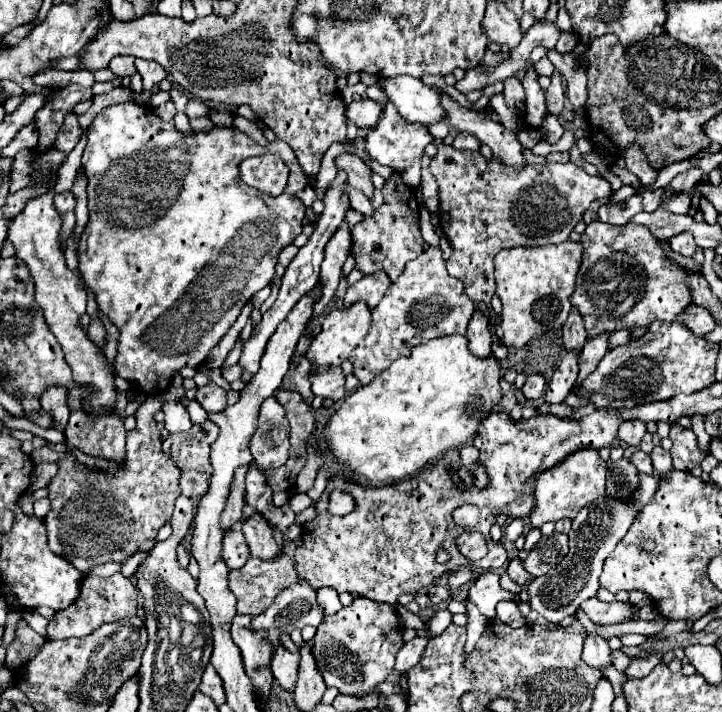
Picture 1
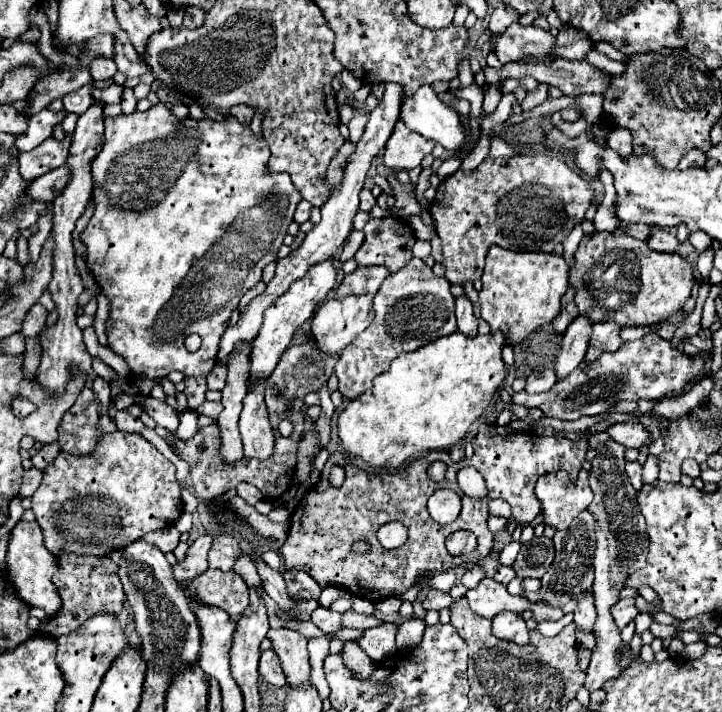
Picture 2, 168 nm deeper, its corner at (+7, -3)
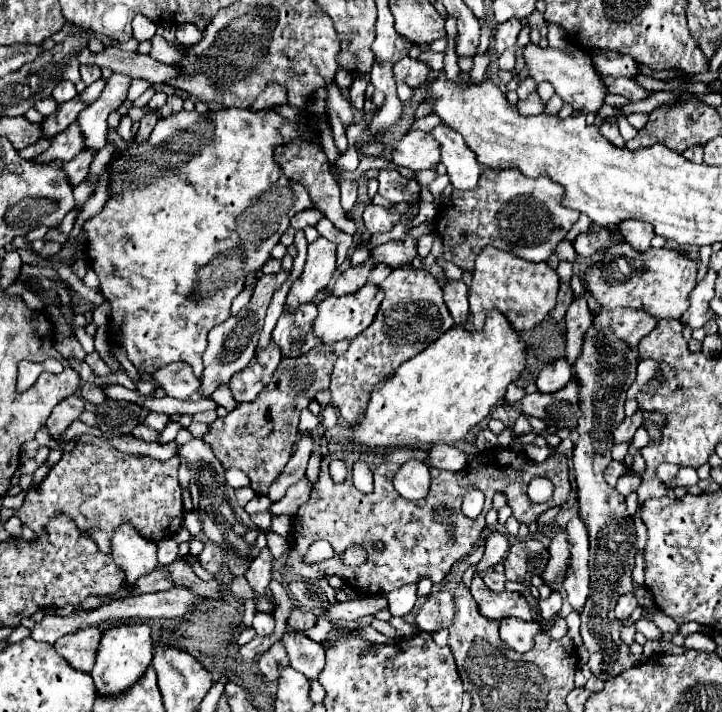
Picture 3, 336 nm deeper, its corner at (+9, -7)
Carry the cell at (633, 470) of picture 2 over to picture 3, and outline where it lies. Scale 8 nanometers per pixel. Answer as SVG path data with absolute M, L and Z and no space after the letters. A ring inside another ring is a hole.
M625 474L618 479L616 490L624 495L624 497L627 497L630 493L636 491L641 481L642 478L640 476ZM632 487L634 487L634 489L632 489Z

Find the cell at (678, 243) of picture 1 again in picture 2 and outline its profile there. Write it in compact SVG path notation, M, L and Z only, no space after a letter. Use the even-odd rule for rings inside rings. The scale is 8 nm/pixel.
M652 227L648 237L648 247L652 247L652 251L678 251L680 243L676 239L676 229Z

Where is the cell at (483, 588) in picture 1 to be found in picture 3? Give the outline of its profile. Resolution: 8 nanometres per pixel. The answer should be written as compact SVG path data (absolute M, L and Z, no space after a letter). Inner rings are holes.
M474 575L470 593L474 601L478 603L478 611L488 619L502 621L506 617L518 617L524 621L534 621L534 613L522 595L512 593L512 591L502 591L502 593L490 591L484 585L482 577L478 575Z

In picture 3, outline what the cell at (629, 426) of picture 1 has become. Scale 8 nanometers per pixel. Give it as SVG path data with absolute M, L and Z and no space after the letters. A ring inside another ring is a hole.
M636 411L632 417L626 417L622 421L622 425L618 425L618 429L614 431L614 443L628 443L632 441L636 429L642 425L642 413Z

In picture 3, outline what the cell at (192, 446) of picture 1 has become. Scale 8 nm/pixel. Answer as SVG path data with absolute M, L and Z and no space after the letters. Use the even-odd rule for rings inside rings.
M350 341L334 345L316 345L302 357L282 357L278 369L274 371L272 381L260 391L252 403L240 403L226 417L218 417L202 441L214 451L224 469L238 467L250 479L250 487L258 495L266 495L268 487L284 471L294 443L298 439L298 421L300 411L314 401L320 389L328 389L330 371L334 361L346 353Z

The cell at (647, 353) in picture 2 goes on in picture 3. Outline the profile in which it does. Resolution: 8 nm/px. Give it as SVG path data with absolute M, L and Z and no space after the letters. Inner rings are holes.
M572 377L568 385L556 393L524 395L520 399L520 409L530 417L542 419L550 427L574 429L578 425L578 419L582 417L578 393L580 383L576 377Z

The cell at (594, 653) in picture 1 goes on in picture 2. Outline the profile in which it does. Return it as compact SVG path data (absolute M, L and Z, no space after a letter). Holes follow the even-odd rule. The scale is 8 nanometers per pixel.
M586 593L584 599L578 601L578 607L574 611L574 623L582 629L592 633L594 629L594 621L596 621L596 609L594 609L594 599L590 593Z

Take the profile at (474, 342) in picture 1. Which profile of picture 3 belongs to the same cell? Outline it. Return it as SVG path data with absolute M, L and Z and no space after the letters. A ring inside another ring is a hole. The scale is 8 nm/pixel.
M448 281L444 285L444 301L456 325L464 327L468 321L468 287L464 281Z

